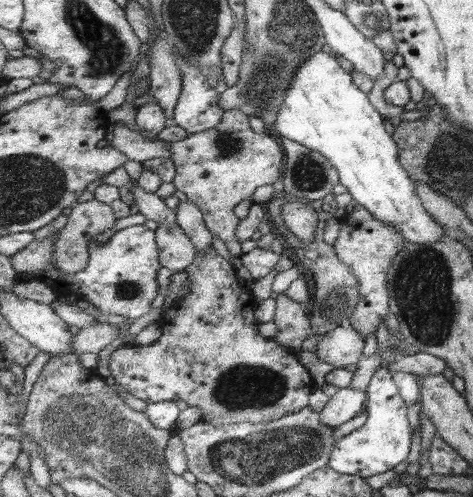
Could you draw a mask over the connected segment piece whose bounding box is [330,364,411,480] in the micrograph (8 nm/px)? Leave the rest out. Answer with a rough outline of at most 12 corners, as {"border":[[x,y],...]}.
{"border":[[392,372],[365,390],[365,423],[337,440],[335,470],[371,480],[409,458]]}

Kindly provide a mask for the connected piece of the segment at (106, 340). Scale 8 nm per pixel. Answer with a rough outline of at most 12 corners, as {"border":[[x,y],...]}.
{"border":[[103,320],[80,329],[72,349],[97,353],[119,338],[118,326]]}

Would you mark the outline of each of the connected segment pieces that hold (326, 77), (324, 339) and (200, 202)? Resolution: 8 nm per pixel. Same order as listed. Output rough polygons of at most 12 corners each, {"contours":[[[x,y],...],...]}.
{"contours":[[[319,52],[273,133],[321,152],[406,242],[449,235],[349,67]],[[352,325],[321,336],[315,353],[334,368],[358,364],[364,339]],[[242,110],[171,142],[174,184],[254,280],[283,254],[243,253],[232,210],[285,171]]]}

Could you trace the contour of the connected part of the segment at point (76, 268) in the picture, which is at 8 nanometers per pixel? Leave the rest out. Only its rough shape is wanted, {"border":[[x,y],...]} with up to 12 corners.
{"border":[[76,203],[56,240],[61,270],[87,268],[92,238],[113,228],[112,206]]}

